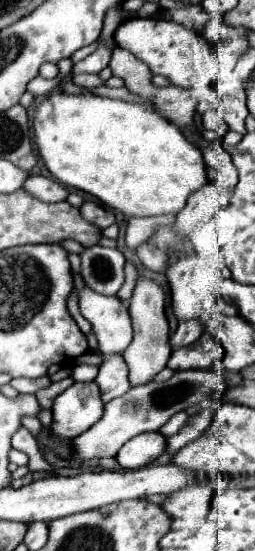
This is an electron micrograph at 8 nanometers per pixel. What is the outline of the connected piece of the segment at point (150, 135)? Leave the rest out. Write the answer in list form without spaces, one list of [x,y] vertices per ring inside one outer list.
[[[52,93],[36,109],[34,135],[40,157],[44,159],[48,171],[62,185],[98,197],[110,209],[116,209],[126,217],[150,217],[168,213],[176,215],[184,207],[186,199],[208,183],[208,169],[200,149],[188,143],[174,123],[136,103],[98,97],[90,93]]]

